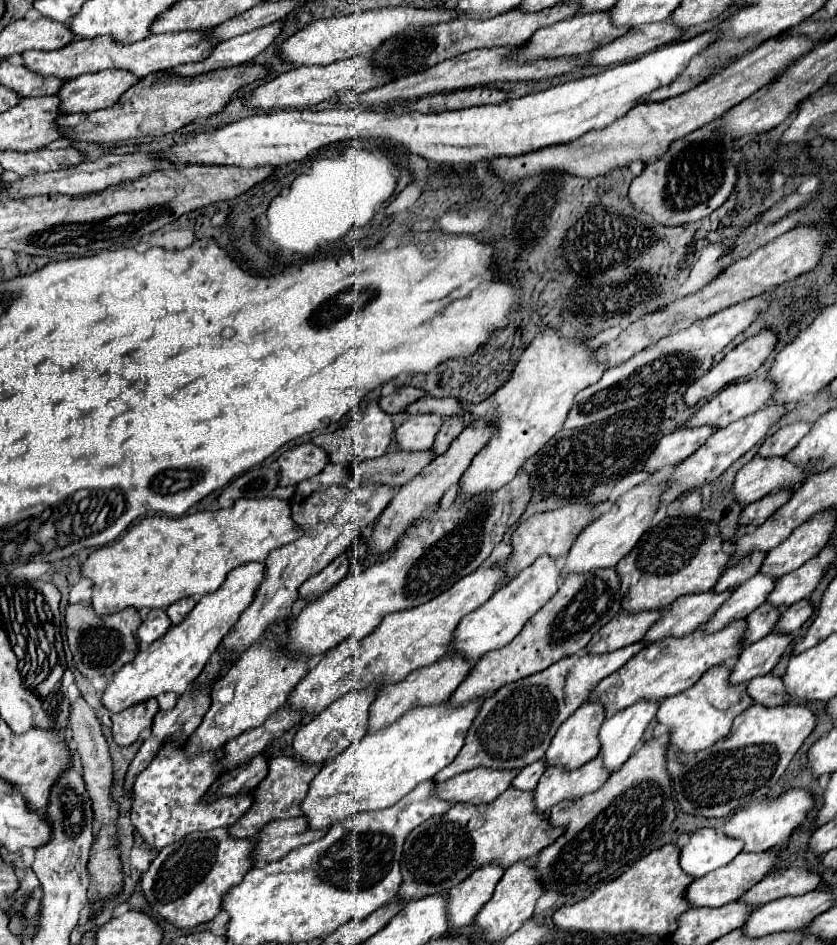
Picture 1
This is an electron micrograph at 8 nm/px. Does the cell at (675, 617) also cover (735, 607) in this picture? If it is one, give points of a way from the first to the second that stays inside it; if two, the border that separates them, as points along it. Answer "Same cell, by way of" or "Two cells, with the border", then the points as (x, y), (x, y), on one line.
Two cells, with the border (700, 629), (701, 625), (708, 623), (716, 615), (721, 605), (731, 598), (734, 588)

